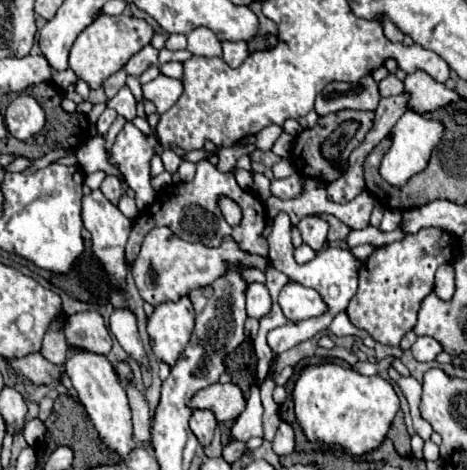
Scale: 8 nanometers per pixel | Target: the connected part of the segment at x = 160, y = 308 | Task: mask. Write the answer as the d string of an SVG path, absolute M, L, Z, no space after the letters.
M188 297L156 305L148 317L148 335L152 351L160 361L172 365L186 347L194 329L194 309Z

